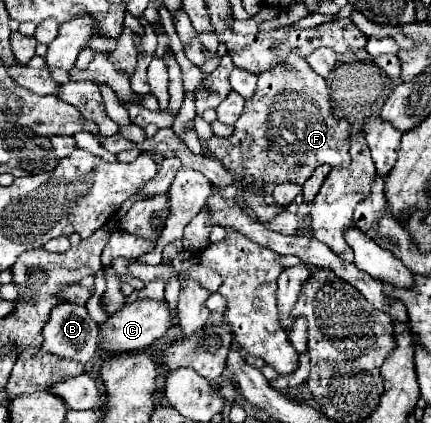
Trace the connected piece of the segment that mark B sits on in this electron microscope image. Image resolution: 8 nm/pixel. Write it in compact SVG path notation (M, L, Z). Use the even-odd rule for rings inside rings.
M62 301L52 309L42 335L44 351L86 365L96 355L99 325L88 315L86 307Z

